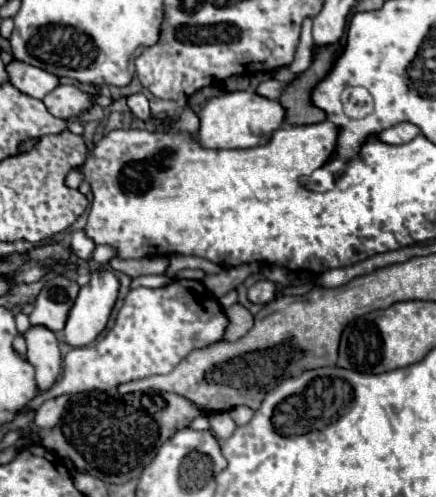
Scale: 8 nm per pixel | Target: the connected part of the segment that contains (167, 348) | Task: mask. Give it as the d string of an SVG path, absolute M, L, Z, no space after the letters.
M172 280L162 288L130 290L118 310L114 328L96 344L72 348L64 358L62 380L58 380L52 390L38 390L18 414L36 410L44 400L54 396L78 394L84 390L110 390L122 382L168 374L192 350L222 342L226 326L228 318L218 298L198 280Z

